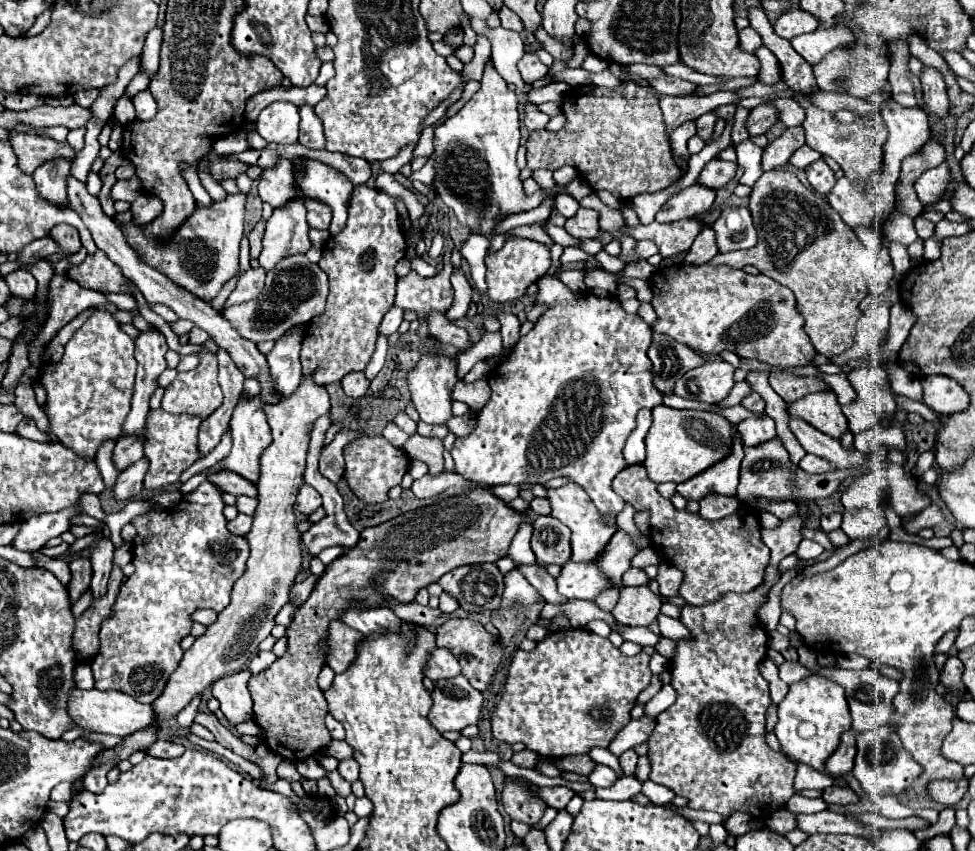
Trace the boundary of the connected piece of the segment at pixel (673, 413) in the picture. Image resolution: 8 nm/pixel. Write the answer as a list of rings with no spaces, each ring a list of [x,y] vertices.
[[[656,406],[652,410],[654,422],[646,436],[646,462],[644,468],[652,482],[686,482],[718,464],[726,454],[730,454],[730,446],[734,444],[736,430],[730,420],[720,416],[718,412],[700,412],[700,410],[674,410],[668,406]]]

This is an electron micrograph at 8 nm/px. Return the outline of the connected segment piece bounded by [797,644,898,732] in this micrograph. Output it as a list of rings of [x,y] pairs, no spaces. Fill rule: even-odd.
[[[802,644],[797,648],[799,662],[810,668],[812,672],[822,674],[824,678],[830,678],[832,682],[838,682],[844,692],[846,692],[846,702],[852,714],[852,728],[856,732],[870,732],[870,730],[878,730],[878,726],[884,726],[890,718],[890,714],[894,712],[892,708],[892,700],[898,692],[898,682],[872,670],[872,668],[864,668],[864,670],[840,670],[840,668],[822,668],[817,663],[816,653]]]

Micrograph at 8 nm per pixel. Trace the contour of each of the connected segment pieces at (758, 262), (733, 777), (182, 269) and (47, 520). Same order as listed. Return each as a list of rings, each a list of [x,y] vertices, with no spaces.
[[[782,168],[768,170],[756,180],[756,184],[752,186],[752,194],[750,194],[750,210],[752,210],[754,226],[758,226],[758,244],[750,250],[718,254],[710,264],[714,266],[726,264],[730,268],[744,268],[746,264],[752,264],[764,276],[770,276],[782,286],[788,286],[796,296],[800,314],[806,318],[806,332],[816,352],[830,356],[830,358],[846,352],[854,344],[854,332],[856,332],[854,328],[856,328],[858,318],[862,316],[858,304],[868,294],[866,282],[860,280],[852,270],[854,268],[852,252],[864,252],[864,246],[856,238],[854,230],[850,230],[850,226],[842,222],[840,214],[828,206],[824,196],[806,188],[796,178],[796,174],[782,170]]]
[[[798,504],[798,512],[792,514],[792,516],[788,516],[786,520],[780,520],[780,524],[778,524],[774,530],[770,530],[770,528],[760,528],[762,542],[770,548],[772,558],[770,558],[770,566],[768,566],[768,570],[766,570],[766,580],[764,580],[764,584],[758,586],[754,592],[748,592],[748,594],[732,594],[732,592],[730,592],[730,594],[726,594],[724,598],[720,598],[720,600],[716,600],[716,602],[712,602],[712,604],[706,604],[706,606],[684,606],[684,608],[682,608],[680,620],[682,620],[682,624],[690,630],[692,638],[690,638],[690,640],[680,640],[678,646],[676,646],[676,654],[674,654],[674,660],[672,660],[672,664],[670,664],[670,672],[672,672],[672,686],[676,688],[678,698],[676,698],[676,702],[674,702],[668,710],[664,710],[662,714],[658,714],[658,718],[656,718],[656,728],[654,728],[654,732],[650,734],[650,738],[648,738],[648,760],[650,760],[650,766],[652,766],[650,780],[652,780],[654,784],[660,784],[660,786],[670,788],[676,796],[686,798],[686,800],[688,800],[686,806],[692,808],[692,810],[714,810],[714,812],[718,812],[718,814],[722,814],[722,816],[726,816],[726,818],[728,818],[730,814],[734,814],[734,812],[744,812],[744,814],[752,816],[754,820],[764,822],[764,820],[768,820],[776,810],[784,808],[786,802],[794,796],[792,782],[794,782],[794,776],[796,776],[796,764],[788,762],[780,752],[774,752],[774,750],[766,744],[766,740],[764,740],[764,732],[766,732],[766,710],[768,710],[768,706],[772,704],[772,700],[770,700],[768,680],[766,680],[766,678],[760,674],[760,670],[758,670],[758,664],[760,664],[762,658],[766,658],[766,650],[768,650],[768,634],[766,634],[766,630],[758,624],[758,610],[760,610],[760,606],[766,602],[766,596],[768,596],[770,588],[778,582],[776,568],[778,568],[780,560],[786,558],[788,554],[794,554],[796,548],[798,548],[798,544],[802,542],[802,528],[806,526],[808,516],[810,516],[810,508],[806,508],[804,504]]]
[[[230,194],[222,202],[214,202],[210,208],[196,208],[190,220],[178,228],[178,232],[164,244],[154,244],[142,234],[142,226],[134,222],[122,224],[130,246],[138,252],[142,262],[154,266],[170,280],[192,292],[194,296],[210,302],[222,286],[240,272],[240,238],[244,226],[244,204],[246,194]]]
[[[70,506],[58,514],[38,514],[34,518],[28,518],[20,524],[20,532],[12,540],[12,546],[22,552],[40,550],[50,538],[70,530],[70,516],[74,514],[80,514],[80,510],[76,506]]]

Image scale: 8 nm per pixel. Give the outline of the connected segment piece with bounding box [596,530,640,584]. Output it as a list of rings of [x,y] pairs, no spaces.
[[[618,530],[596,564],[610,576],[612,582],[618,584],[622,580],[622,574],[630,568],[630,558],[634,558],[634,554],[638,552],[640,548],[634,544],[634,538],[624,530]]]

